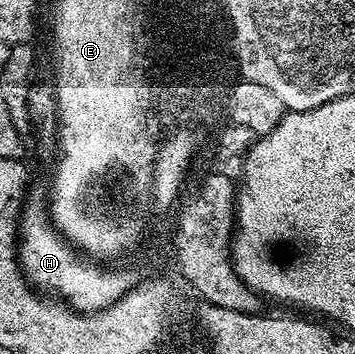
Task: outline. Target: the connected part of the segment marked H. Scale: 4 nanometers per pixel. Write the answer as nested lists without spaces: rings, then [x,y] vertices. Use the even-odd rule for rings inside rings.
[[[29,187],[21,210],[17,258],[29,285],[41,293],[53,294],[80,313],[92,313],[112,307],[117,300],[132,293],[143,276],[125,270],[109,270],[77,255],[68,241],[52,227],[47,211],[47,195],[45,187]]]

